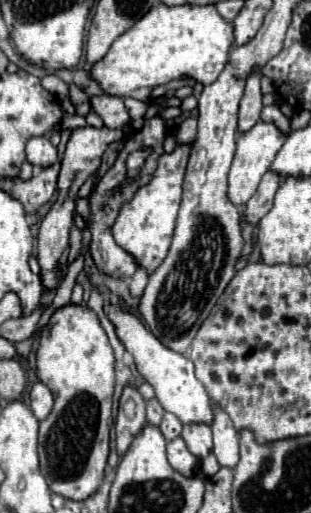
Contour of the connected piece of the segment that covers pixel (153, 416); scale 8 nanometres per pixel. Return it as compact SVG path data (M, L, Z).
M156 398L148 400L148 402L146 402L146 420L148 420L150 424L160 424L162 416L164 416L164 408L158 404L158 400L156 400Z

